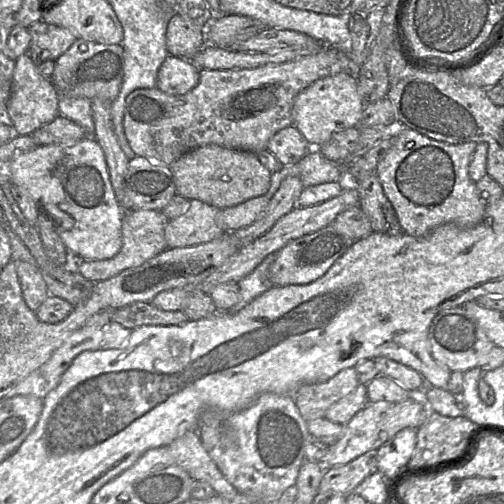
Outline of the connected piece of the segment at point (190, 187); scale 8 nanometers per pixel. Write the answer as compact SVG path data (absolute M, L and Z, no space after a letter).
M209 144L195 148L170 166L177 195L197 199L218 209L229 208L263 196L270 187L271 171L261 164L255 153Z

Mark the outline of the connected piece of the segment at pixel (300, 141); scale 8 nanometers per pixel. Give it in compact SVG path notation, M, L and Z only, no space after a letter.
M294 125L276 132L270 138L266 147L266 149L276 156L283 166L298 163L312 148Z

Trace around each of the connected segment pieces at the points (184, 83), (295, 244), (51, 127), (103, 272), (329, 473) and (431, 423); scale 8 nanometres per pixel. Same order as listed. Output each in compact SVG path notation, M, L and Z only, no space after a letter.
M169 55L159 68L156 88L169 95L183 95L199 81L200 69L190 60Z
M331 226L292 240L276 253L276 258L269 268L269 279L274 287L309 284L322 277L353 242L354 240Z
M58 115L52 122L43 125L31 134L38 145L73 146L87 137L77 123Z
M127 210L122 218L122 246L120 251L109 259L78 261L75 264L75 271L85 279L97 283L112 278L125 269L140 266L167 249L164 230L169 220L161 210Z
M375 452L364 453L350 462L327 468L319 484L319 492L333 491L348 495L376 471Z
M430 411L424 423L417 428L415 448L407 466L418 467L459 455L465 446L468 434L475 425L465 416L449 417Z

